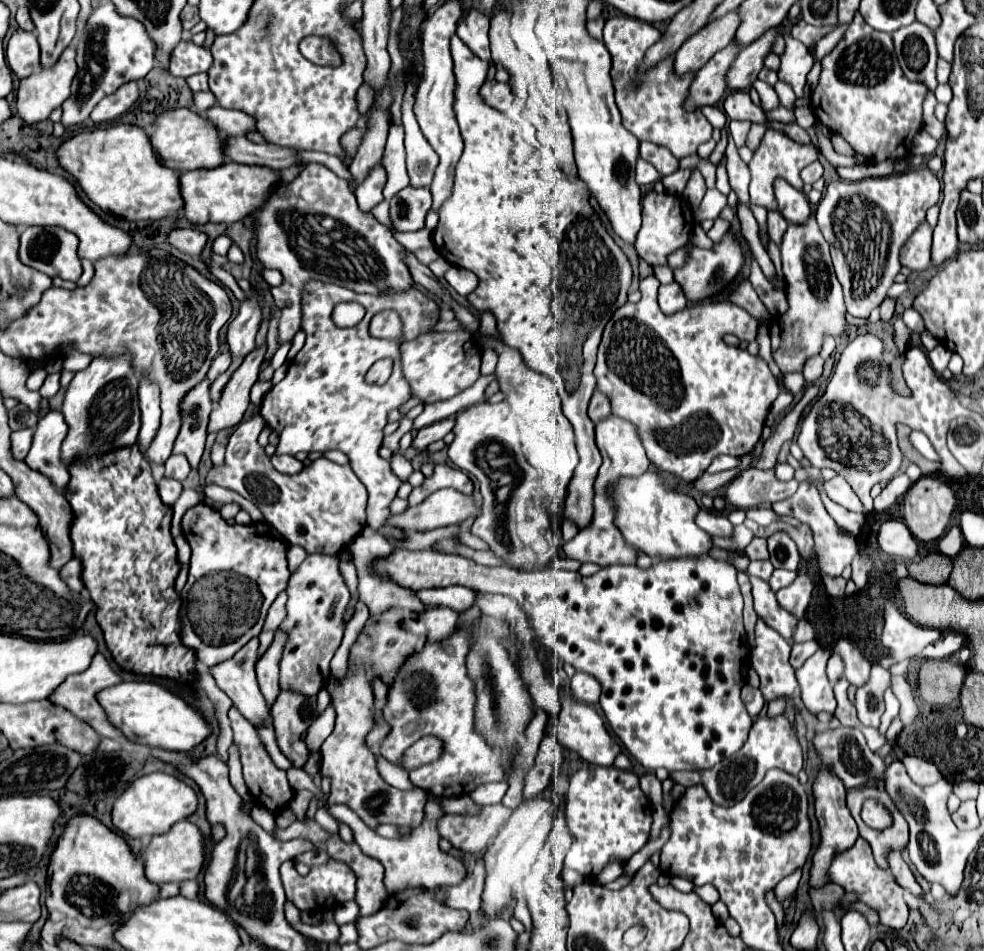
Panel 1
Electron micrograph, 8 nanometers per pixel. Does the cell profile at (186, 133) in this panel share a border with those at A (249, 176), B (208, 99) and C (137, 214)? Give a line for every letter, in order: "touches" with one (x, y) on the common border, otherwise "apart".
A: touches (203, 167)
B: touches (196, 111)
C: touches (158, 157)

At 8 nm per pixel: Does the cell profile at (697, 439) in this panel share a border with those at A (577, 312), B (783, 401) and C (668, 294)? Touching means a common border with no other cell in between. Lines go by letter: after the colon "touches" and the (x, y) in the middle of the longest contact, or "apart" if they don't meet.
A: touches (600, 341)
B: touches (774, 399)
C: touches (660, 307)

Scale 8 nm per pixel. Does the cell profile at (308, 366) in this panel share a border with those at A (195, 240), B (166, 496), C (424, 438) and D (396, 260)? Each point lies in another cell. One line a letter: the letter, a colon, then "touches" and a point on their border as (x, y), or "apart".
A: apart
B: apart
C: apart
D: touches (346, 288)

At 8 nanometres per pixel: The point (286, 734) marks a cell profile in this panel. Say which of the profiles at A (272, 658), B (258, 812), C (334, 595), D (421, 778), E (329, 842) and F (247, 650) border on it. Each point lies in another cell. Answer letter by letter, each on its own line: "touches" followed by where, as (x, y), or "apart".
A: touches (276, 698)
B: apart
C: touches (297, 693)
D: apart
E: apart
F: touches (270, 714)

